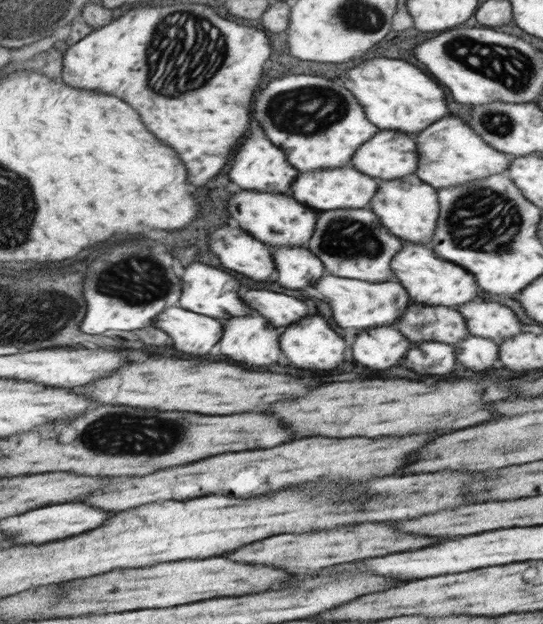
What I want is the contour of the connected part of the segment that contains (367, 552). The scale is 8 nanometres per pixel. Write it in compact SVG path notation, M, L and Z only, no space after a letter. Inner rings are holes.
M361 523L361 525L341 525L335 529L321 529L321 531L309 531L309 533L289 533L289 535L273 535L269 539L261 539L257 543L249 543L237 551L225 553L229 559L237 559L237 563L261 563L261 565L273 565L283 567L289 573L319 573L323 567L337 565L337 563L349 563L357 559L371 559L371 557L383 557L389 553L399 551L411 551L417 547L429 547L439 543L437 537L415 537L407 533L399 533L389 525L379 523Z

